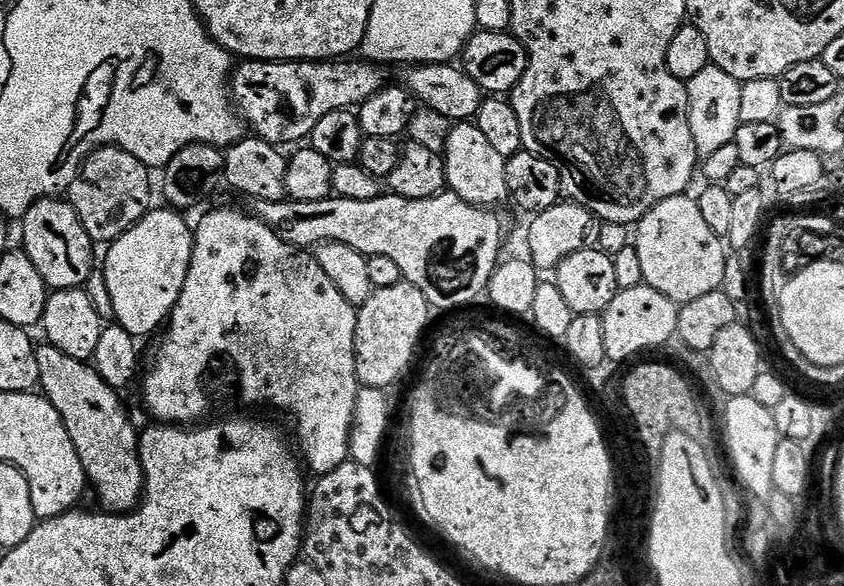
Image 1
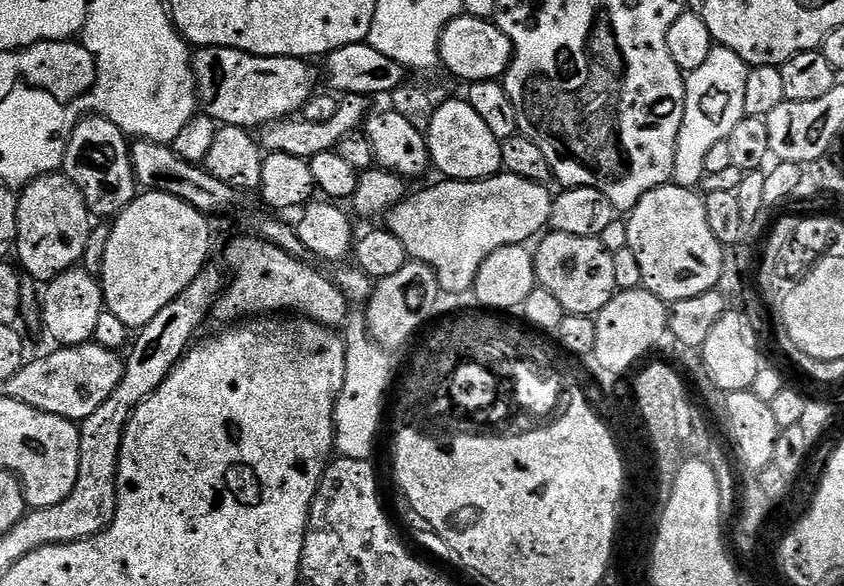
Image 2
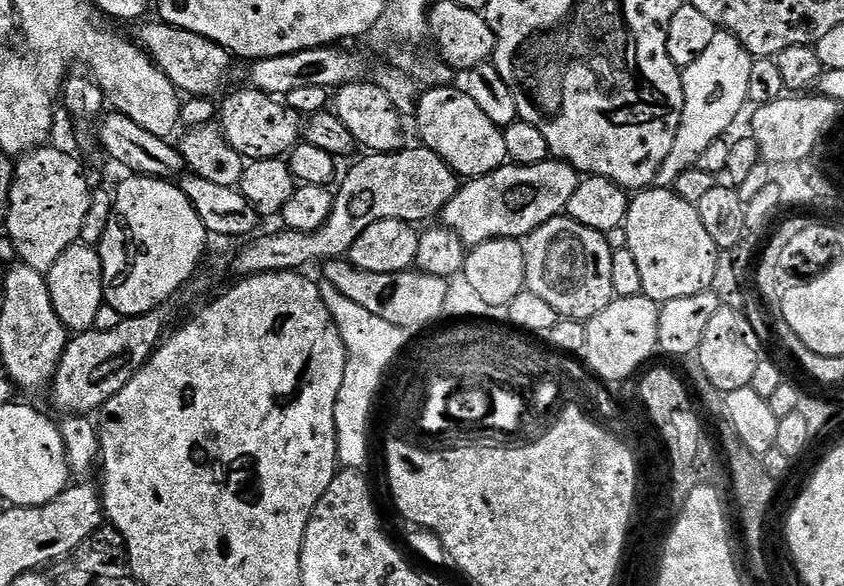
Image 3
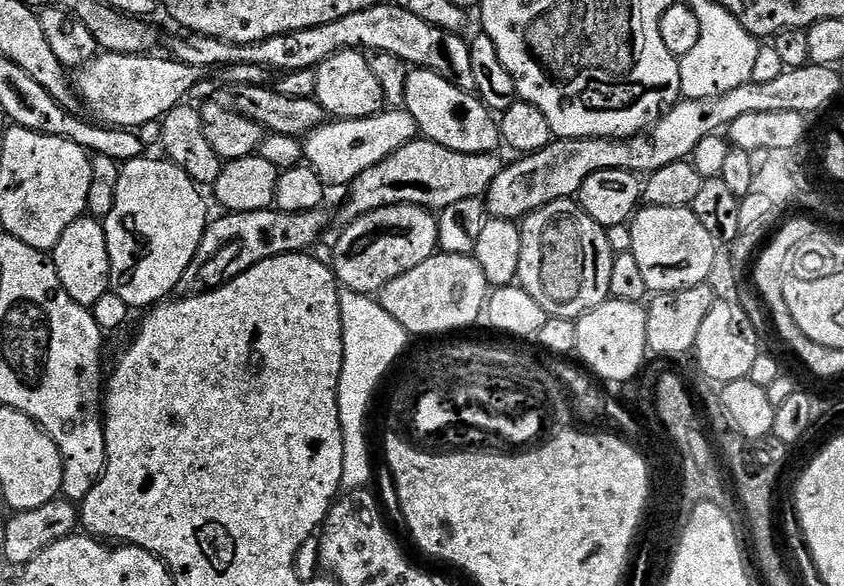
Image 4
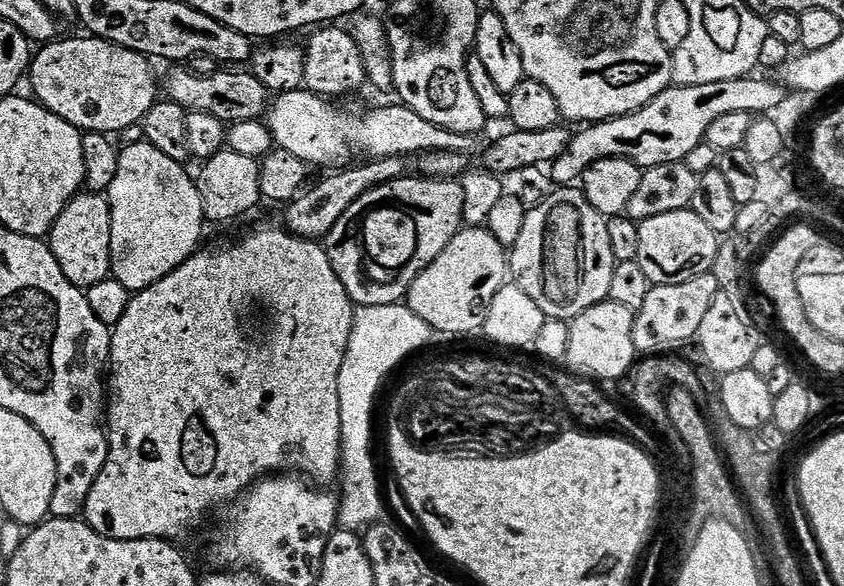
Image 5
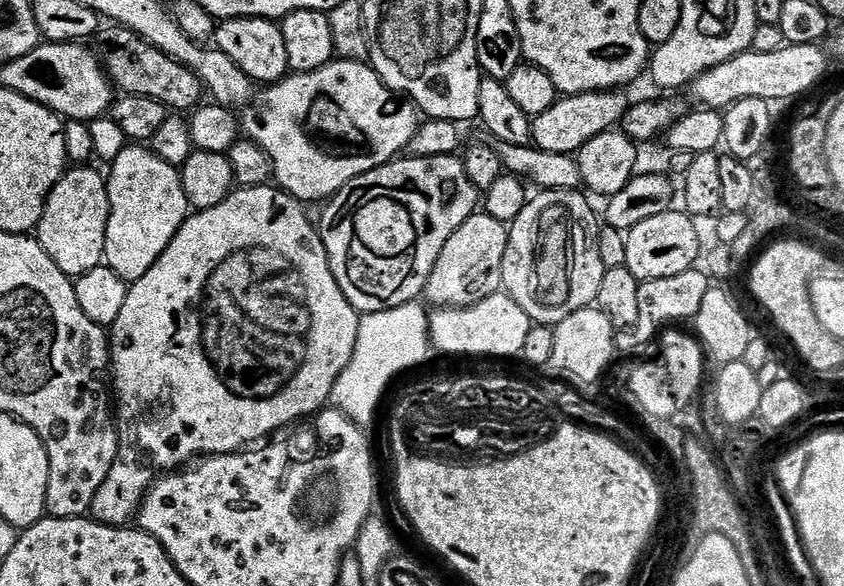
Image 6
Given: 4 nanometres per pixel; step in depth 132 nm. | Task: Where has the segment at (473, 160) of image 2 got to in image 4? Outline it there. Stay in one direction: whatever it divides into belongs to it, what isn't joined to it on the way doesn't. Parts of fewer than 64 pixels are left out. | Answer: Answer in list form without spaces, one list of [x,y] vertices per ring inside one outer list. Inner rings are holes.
[[[428,68],[409,71],[404,108],[414,118],[421,137],[438,142],[438,146],[446,146],[446,150],[458,150],[462,154],[486,154],[495,153],[496,147],[501,147],[497,117],[483,100],[471,92],[458,90],[458,86]]]

